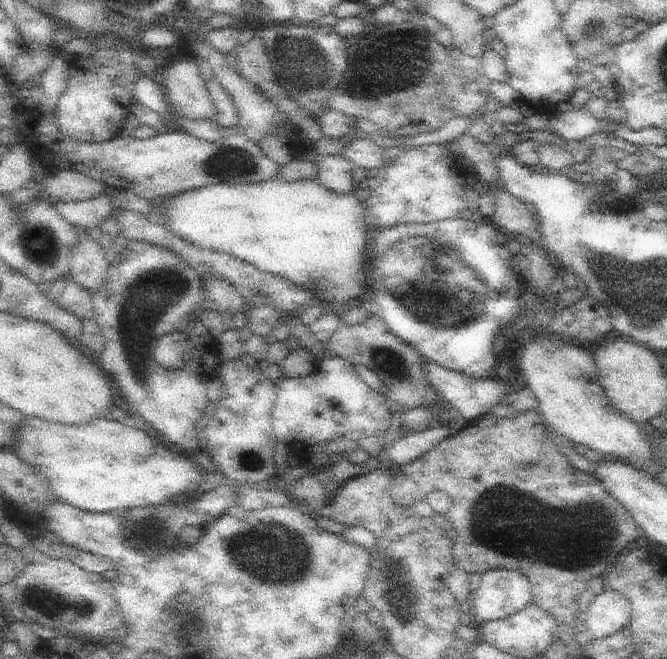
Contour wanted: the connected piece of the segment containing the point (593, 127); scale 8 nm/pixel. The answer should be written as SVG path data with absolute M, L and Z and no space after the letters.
M586 105L573 107L570 112L560 113L559 116L550 119L551 132L556 136L564 138L566 141L580 142L586 141L588 136L596 134L602 130L600 122L586 108Z

